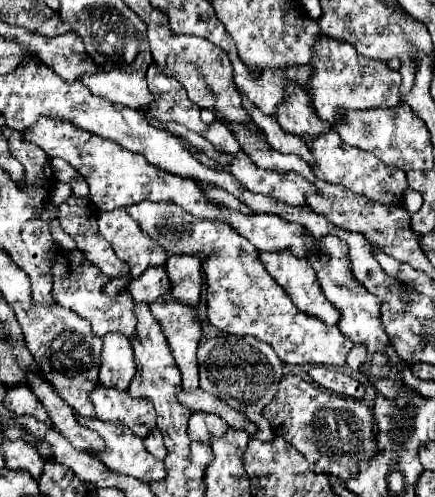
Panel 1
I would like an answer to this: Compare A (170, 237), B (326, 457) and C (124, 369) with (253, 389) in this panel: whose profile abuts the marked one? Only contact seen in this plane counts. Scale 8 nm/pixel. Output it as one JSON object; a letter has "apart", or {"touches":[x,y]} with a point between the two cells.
{"A":{"touches":[258,340]},"B":{"touches":[269,403]},"C":"apart"}

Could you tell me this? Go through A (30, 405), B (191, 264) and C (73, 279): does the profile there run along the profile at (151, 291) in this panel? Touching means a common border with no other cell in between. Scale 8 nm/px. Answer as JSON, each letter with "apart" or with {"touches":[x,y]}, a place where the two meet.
{"A":"apart","B":{"touches":[168,277]},"C":{"touches":[130,295]}}

